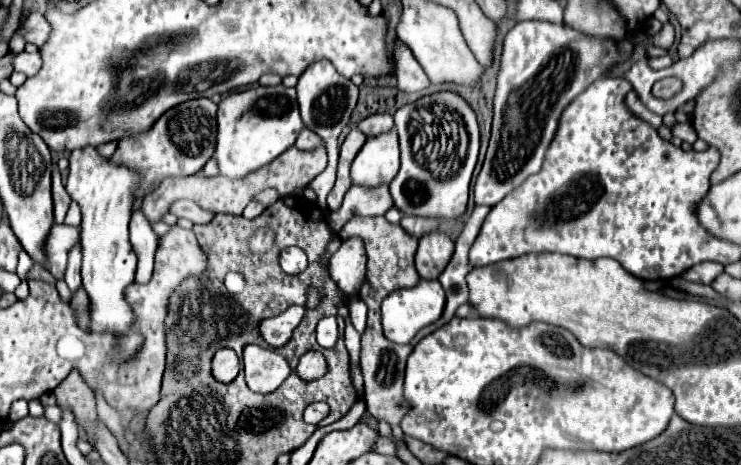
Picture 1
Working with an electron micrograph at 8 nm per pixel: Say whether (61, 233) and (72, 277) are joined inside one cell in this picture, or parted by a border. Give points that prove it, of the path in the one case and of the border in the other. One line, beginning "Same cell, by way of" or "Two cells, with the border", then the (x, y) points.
Two cells, with the border (64, 279), (68, 267), (68, 258), (70, 252), (74, 249), (74, 246), (77, 246), (79, 243)

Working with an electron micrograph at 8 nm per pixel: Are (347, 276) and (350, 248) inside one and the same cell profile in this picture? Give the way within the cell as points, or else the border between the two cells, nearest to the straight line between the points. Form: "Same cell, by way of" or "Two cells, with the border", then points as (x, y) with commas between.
Same cell, by way of (352, 262)

